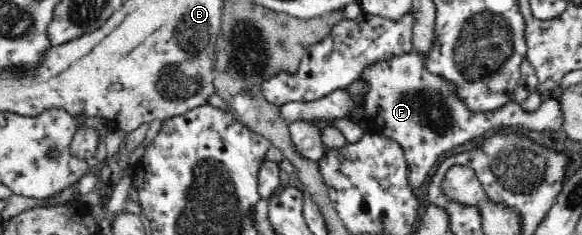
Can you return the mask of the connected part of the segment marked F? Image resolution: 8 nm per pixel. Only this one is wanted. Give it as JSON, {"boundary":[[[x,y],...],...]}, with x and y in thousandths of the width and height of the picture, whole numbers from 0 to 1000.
{"boundary":[[[704,217],[701,230],[649,264],[629,289],[620,328],[636,353],[636,383],[624,417],[631,545],[636,574],[656,574],[687,613],[701,694],[704,791],[725,791],[739,715],[749,706],[756,664],[785,621],[826,579],[835,557],[866,545],[905,545],[918,562],[959,557],[967,545],[967,477],[955,421],[931,430],[918,477],[902,472],[883,426],[864,455],[838,477],[811,477],[801,464],[797,430],[784,413],[780,362],[759,332],[737,315],[730,289],[730,226]]]}

